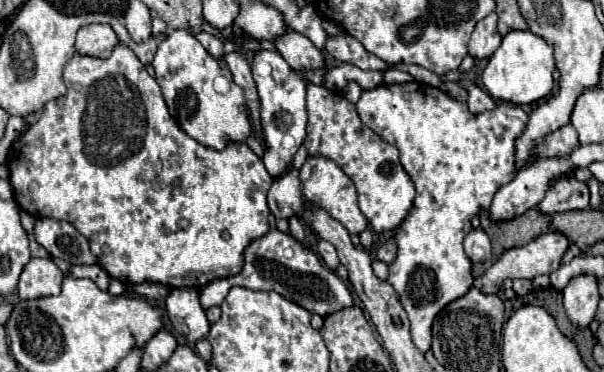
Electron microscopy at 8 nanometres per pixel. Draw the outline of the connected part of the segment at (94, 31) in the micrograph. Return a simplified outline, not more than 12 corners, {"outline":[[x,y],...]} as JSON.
{"outline":[[104,23],[84,25],[76,37],[82,55],[108,57],[120,43]]}

